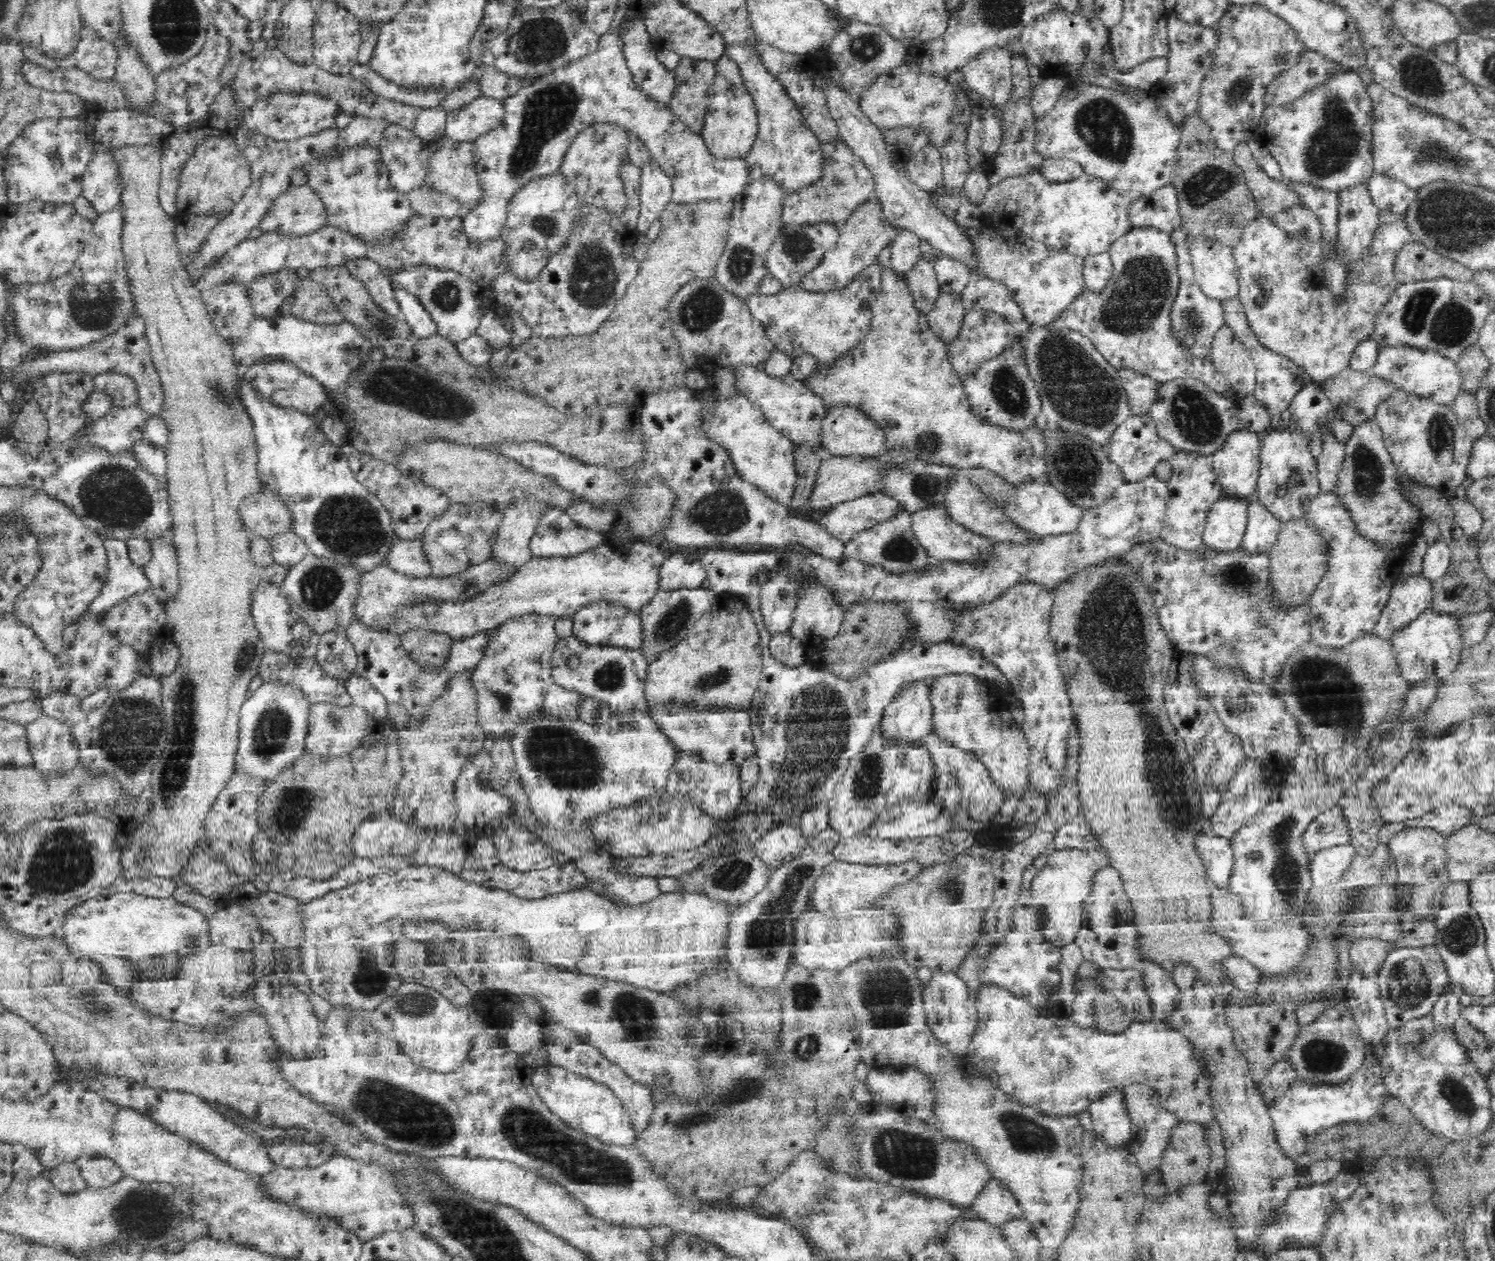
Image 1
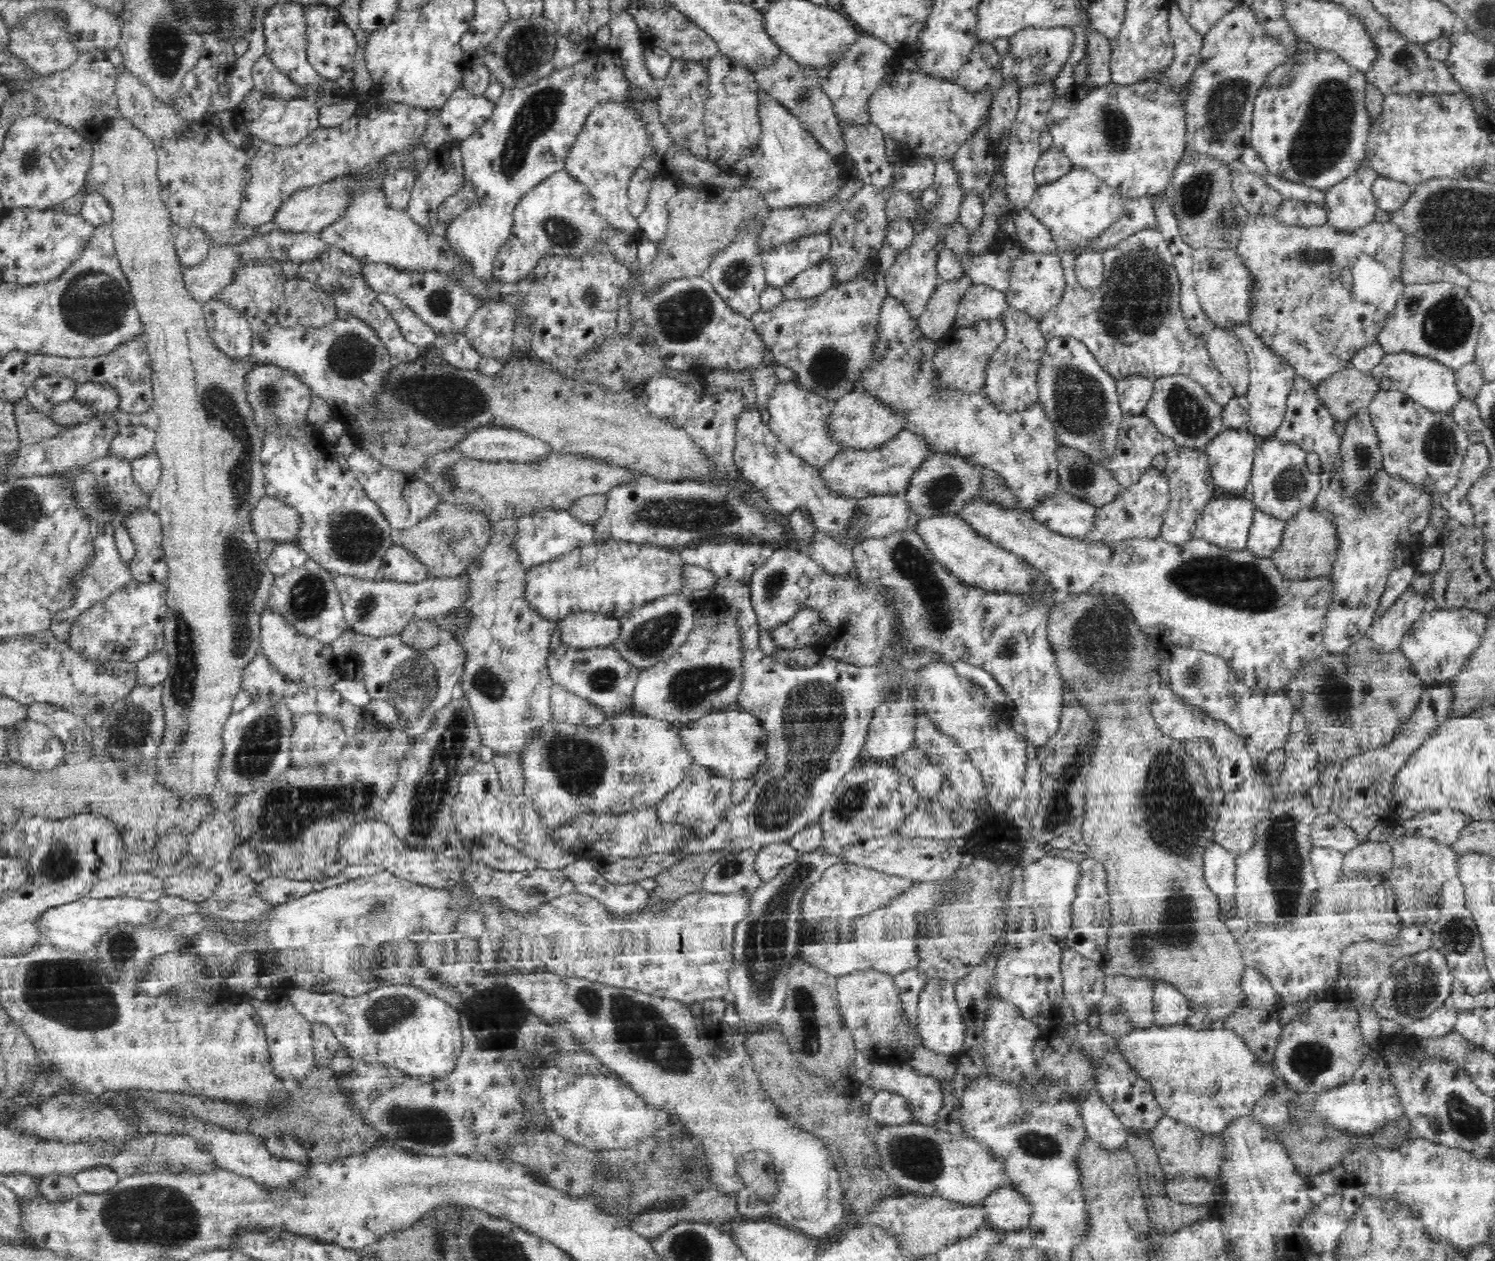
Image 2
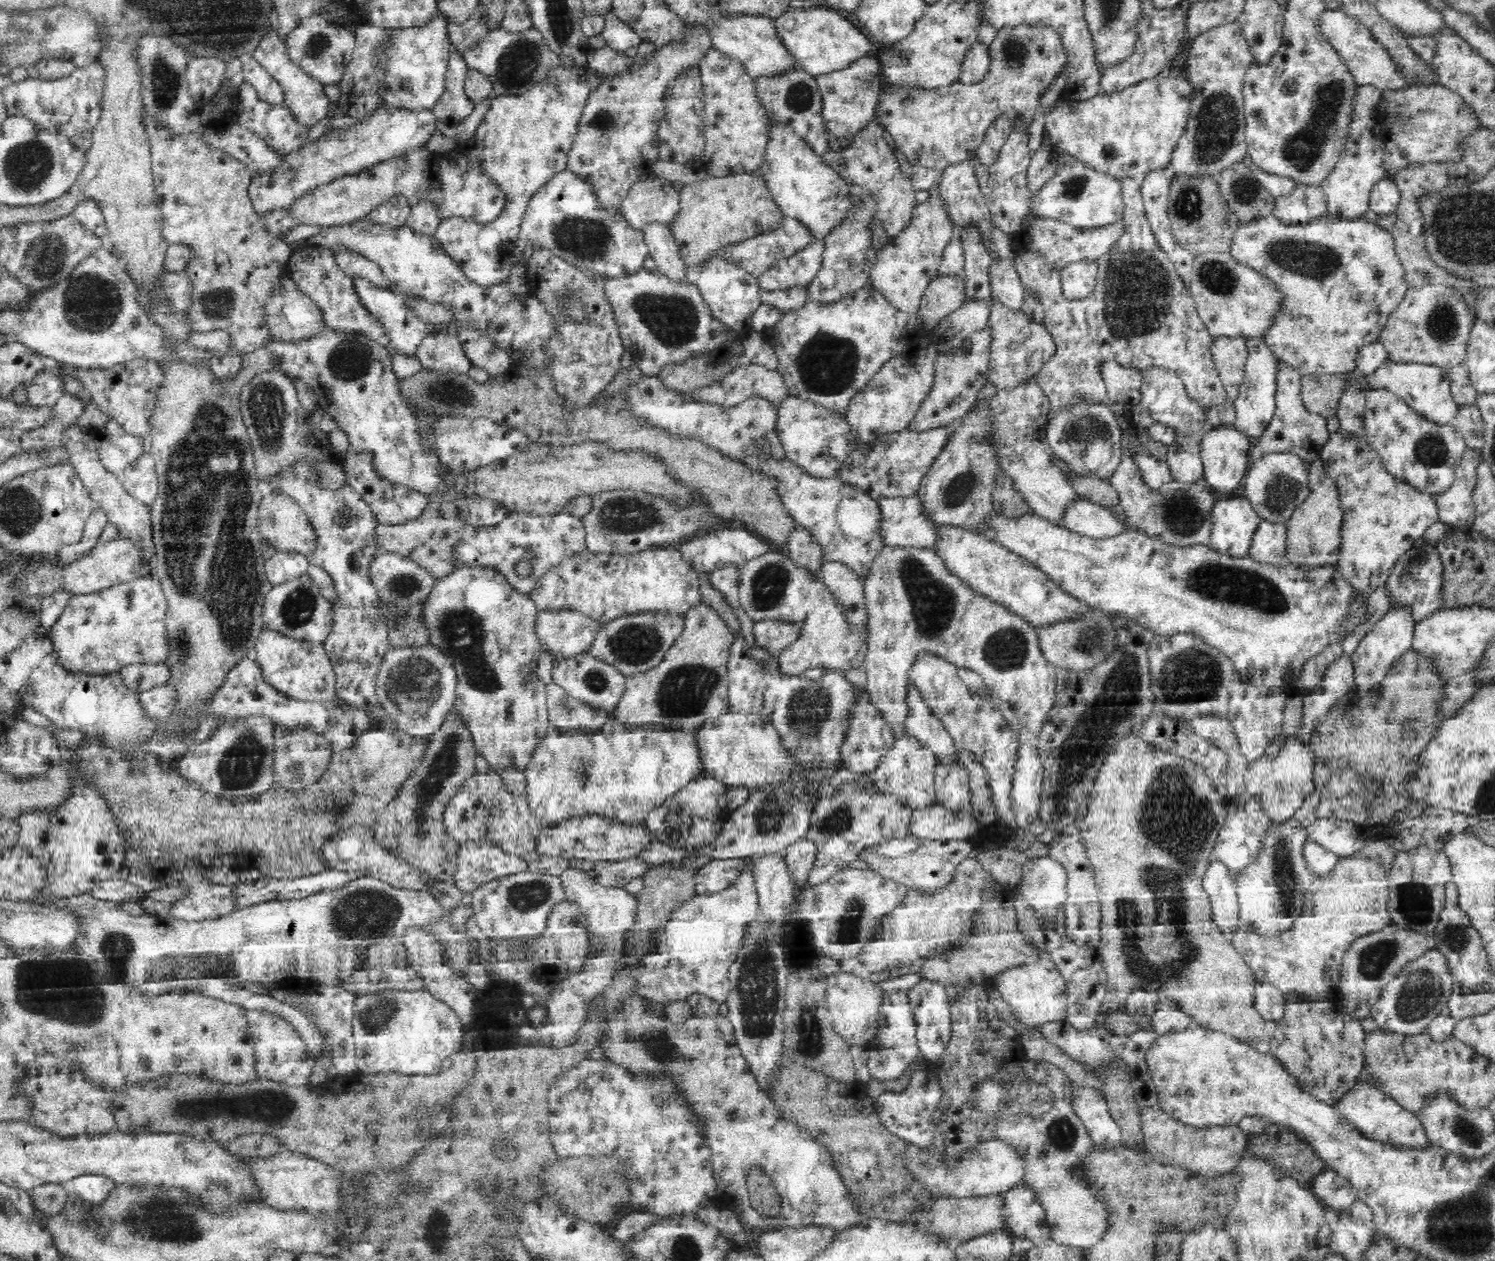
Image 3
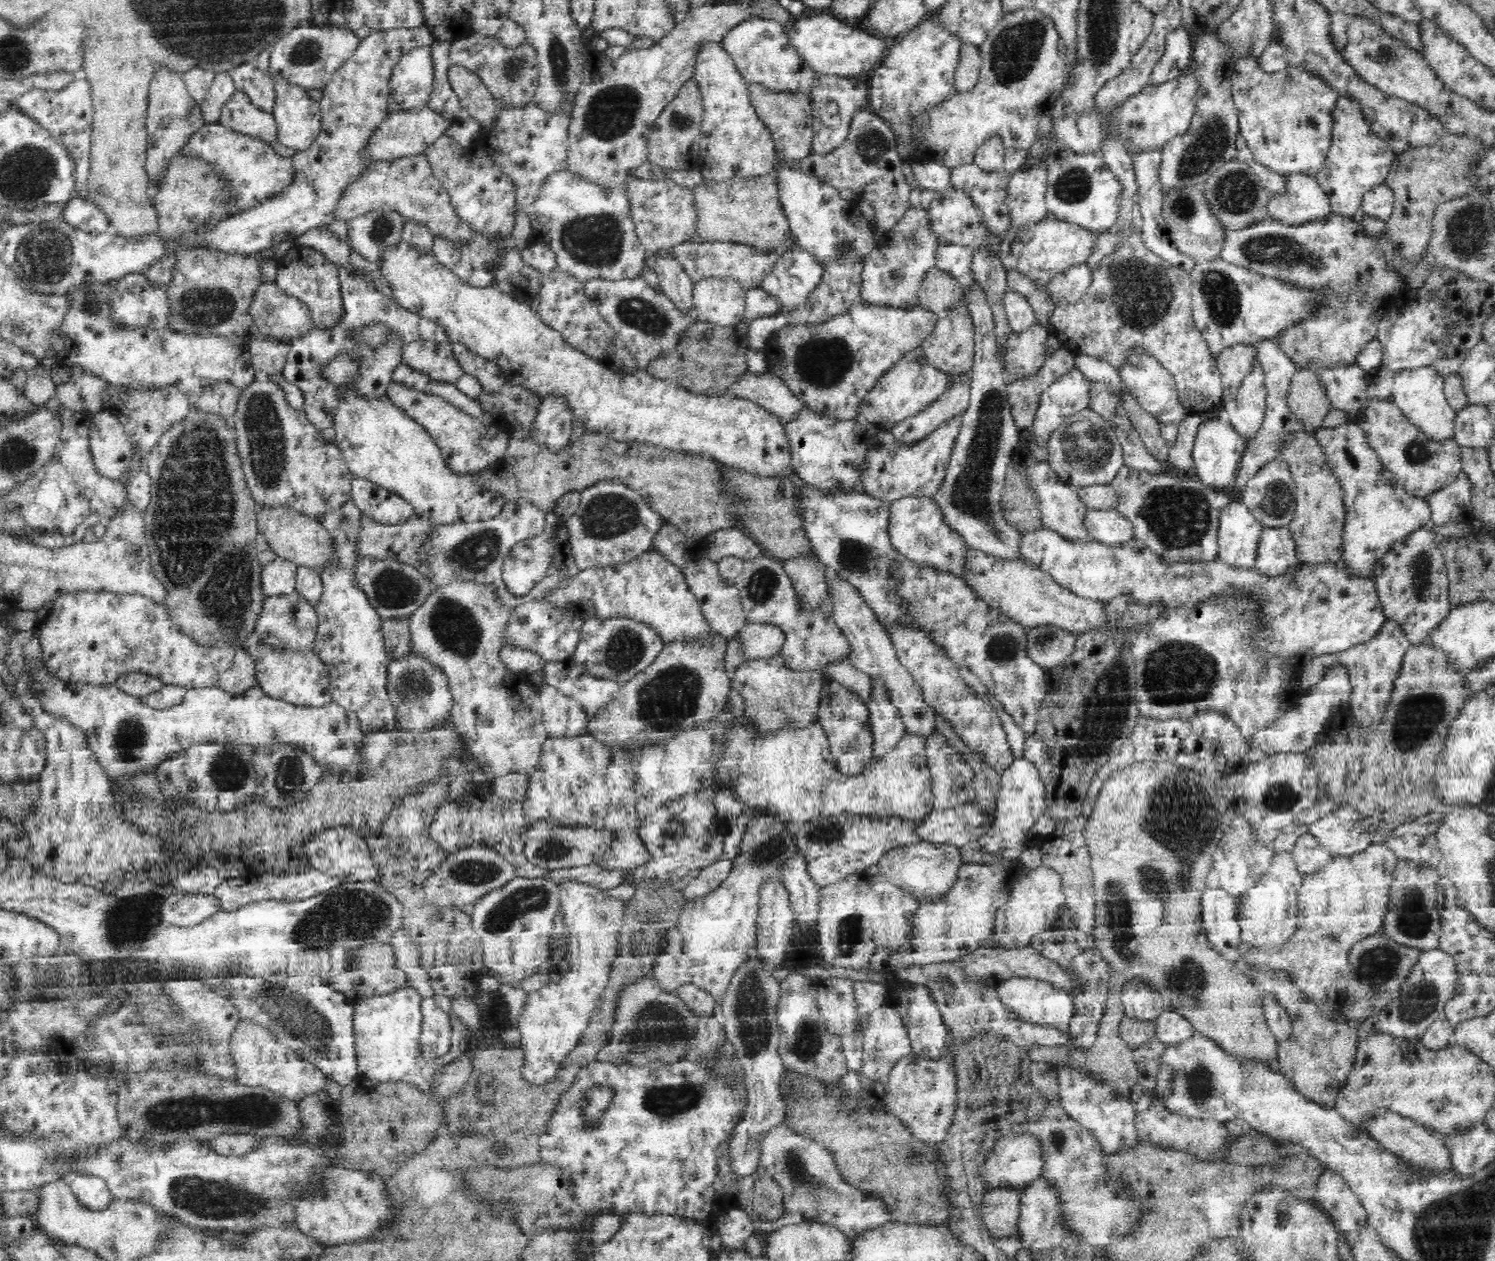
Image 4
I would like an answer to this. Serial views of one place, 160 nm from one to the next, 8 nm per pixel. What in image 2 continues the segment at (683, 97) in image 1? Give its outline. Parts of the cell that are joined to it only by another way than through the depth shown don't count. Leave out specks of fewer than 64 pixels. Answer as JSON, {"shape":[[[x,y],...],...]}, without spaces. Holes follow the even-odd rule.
{"shape":[[[674,59],[667,78],[656,98],[660,119],[670,129],[676,145],[686,145],[698,158],[707,158],[707,140],[703,118],[709,98],[709,78],[706,63],[690,59]]]}

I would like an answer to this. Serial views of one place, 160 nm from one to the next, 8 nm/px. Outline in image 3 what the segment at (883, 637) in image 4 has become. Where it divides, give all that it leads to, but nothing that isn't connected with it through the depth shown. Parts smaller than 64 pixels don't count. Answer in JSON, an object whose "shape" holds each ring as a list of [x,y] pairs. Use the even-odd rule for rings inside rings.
{"shape":[[[823,558],[822,568],[817,576],[830,587],[838,603],[844,607],[848,621],[852,625],[866,625],[863,578],[845,562],[826,558]],[[910,682],[908,686],[909,711],[903,722],[904,733],[920,741],[931,750],[942,766],[960,765],[960,755],[954,739],[943,727],[942,721],[932,714],[920,691]]]}

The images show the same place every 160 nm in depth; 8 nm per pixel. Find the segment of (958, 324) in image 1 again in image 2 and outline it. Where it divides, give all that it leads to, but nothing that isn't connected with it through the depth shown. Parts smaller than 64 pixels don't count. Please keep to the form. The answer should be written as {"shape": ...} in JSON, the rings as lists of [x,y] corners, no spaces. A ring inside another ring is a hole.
{"shape":[[[965,274],[960,280],[939,282],[924,314],[918,318],[920,331],[936,340],[953,328],[960,301],[971,285],[970,278]]]}

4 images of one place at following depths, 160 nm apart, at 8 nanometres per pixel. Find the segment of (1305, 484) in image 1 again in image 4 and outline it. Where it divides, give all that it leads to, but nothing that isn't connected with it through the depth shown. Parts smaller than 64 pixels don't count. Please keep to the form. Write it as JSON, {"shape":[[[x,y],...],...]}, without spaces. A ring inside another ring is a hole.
{"shape":[[[1276,458],[1264,464],[1246,483],[1241,494],[1241,501],[1264,527],[1288,527],[1293,519],[1297,504],[1297,485],[1293,470],[1286,460]]]}

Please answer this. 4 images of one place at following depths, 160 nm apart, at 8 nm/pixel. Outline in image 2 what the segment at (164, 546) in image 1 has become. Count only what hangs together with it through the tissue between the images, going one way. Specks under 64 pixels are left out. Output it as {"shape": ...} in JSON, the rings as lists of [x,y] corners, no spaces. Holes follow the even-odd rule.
{"shape":[[[138,510],[139,513],[130,516],[126,520],[126,528],[130,533],[130,537],[134,540],[136,546],[136,554],[129,563],[134,580],[141,583],[158,582],[162,585],[168,584],[170,568],[167,564],[166,549],[164,549],[164,535],[162,534],[162,521],[159,515],[152,510]]]}

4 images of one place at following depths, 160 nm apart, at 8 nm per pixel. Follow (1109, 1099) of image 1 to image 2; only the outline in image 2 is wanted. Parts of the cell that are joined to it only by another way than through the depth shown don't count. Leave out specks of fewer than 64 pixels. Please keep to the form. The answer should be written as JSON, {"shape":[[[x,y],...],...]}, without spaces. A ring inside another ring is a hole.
{"shape":[[[1093,1089],[1080,1103],[1079,1114],[1089,1137],[1106,1149],[1115,1151],[1126,1148],[1129,1129],[1123,1125],[1106,1100],[1102,1099],[1100,1091]]]}

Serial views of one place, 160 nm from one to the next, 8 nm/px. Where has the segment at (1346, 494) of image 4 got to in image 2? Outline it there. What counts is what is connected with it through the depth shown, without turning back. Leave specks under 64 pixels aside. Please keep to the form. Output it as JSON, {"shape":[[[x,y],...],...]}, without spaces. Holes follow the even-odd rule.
{"shape":[[[1338,469],[1334,473],[1321,473],[1320,492],[1311,507],[1333,516],[1335,538],[1337,539],[1337,555],[1329,577],[1332,587],[1331,599],[1323,616],[1323,646],[1328,653],[1345,653],[1351,644],[1368,636],[1368,630],[1374,624],[1374,618],[1376,618],[1376,612],[1378,606],[1380,606],[1380,598],[1386,590],[1390,571],[1403,565],[1404,558],[1399,559],[1400,555],[1407,557],[1410,554],[1406,552],[1410,549],[1408,548],[1409,545],[1404,542],[1413,533],[1419,533],[1420,537],[1423,528],[1429,523],[1429,509],[1433,501],[1432,496],[1415,488],[1414,484],[1383,471],[1372,480],[1372,483],[1377,485],[1377,488],[1373,489],[1375,508],[1361,510],[1362,502],[1366,500],[1366,497],[1361,495],[1358,501],[1344,497],[1344,489],[1342,489],[1341,480],[1339,480]]]}

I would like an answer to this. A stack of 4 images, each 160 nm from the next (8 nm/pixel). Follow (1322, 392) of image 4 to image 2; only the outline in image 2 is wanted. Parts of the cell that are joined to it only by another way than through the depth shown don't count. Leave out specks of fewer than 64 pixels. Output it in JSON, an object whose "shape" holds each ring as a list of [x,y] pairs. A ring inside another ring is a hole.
{"shape":[[[1354,366],[1329,376],[1316,389],[1322,402],[1340,423],[1348,423],[1352,416],[1367,410],[1381,390],[1380,383],[1371,375],[1371,371],[1362,372]]]}

